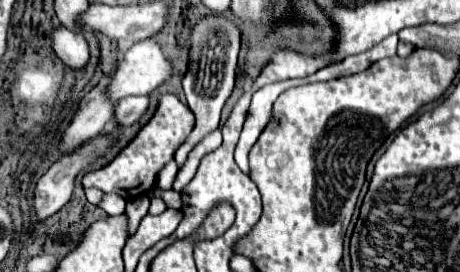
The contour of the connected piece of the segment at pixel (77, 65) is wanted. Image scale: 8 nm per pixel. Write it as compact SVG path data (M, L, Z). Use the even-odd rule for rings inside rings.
M57 27L53 31L53 49L57 57L73 71L81 71L89 63L89 47L81 33L73 33L65 27Z

